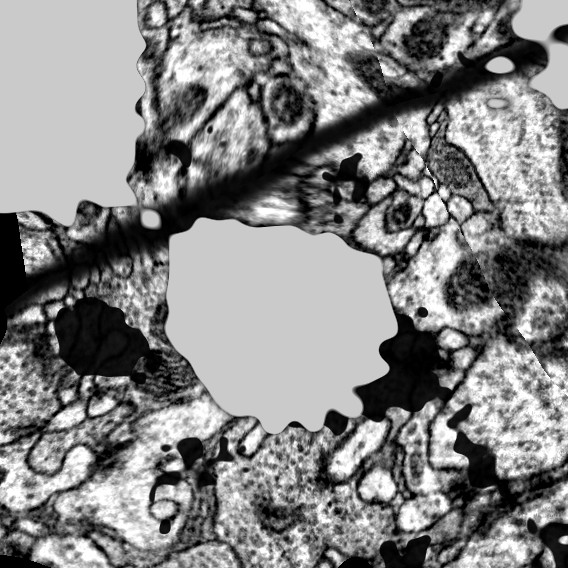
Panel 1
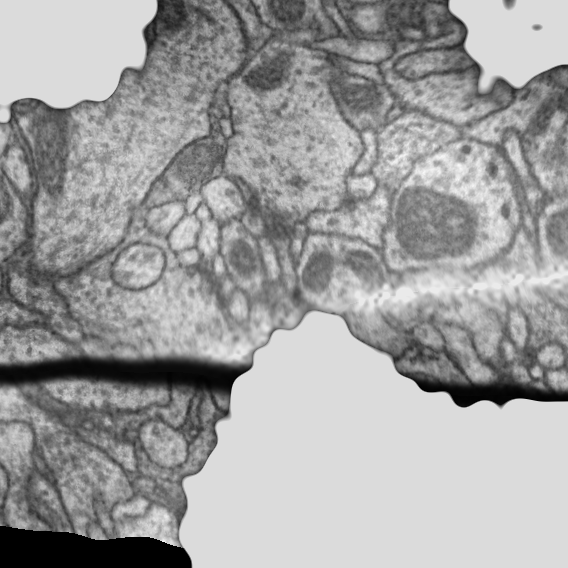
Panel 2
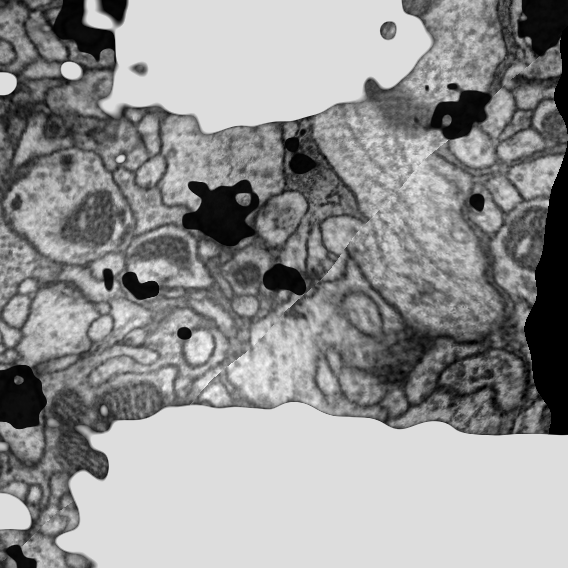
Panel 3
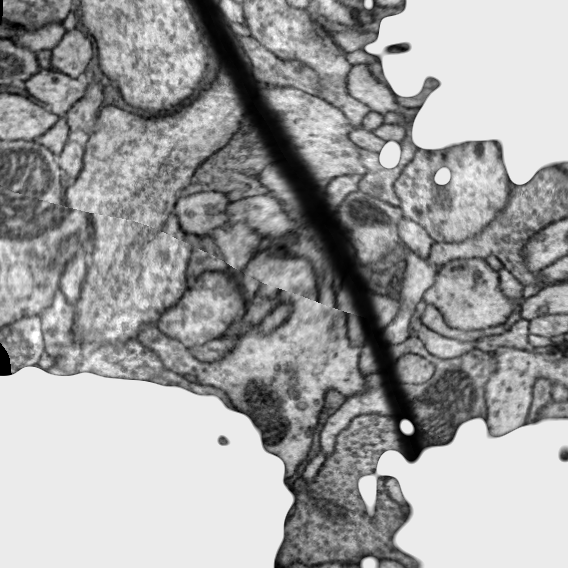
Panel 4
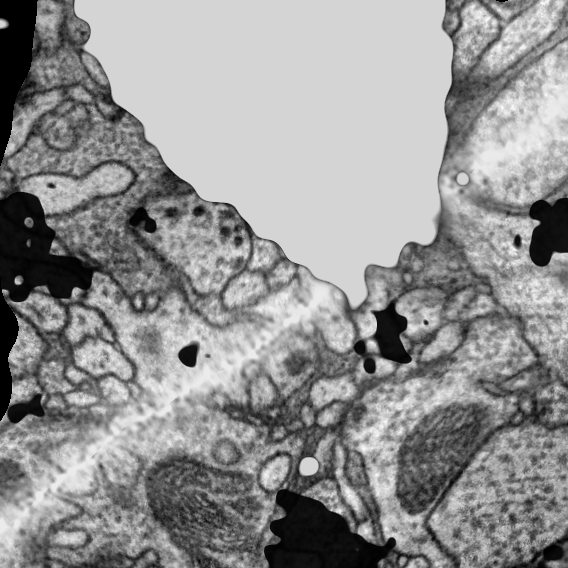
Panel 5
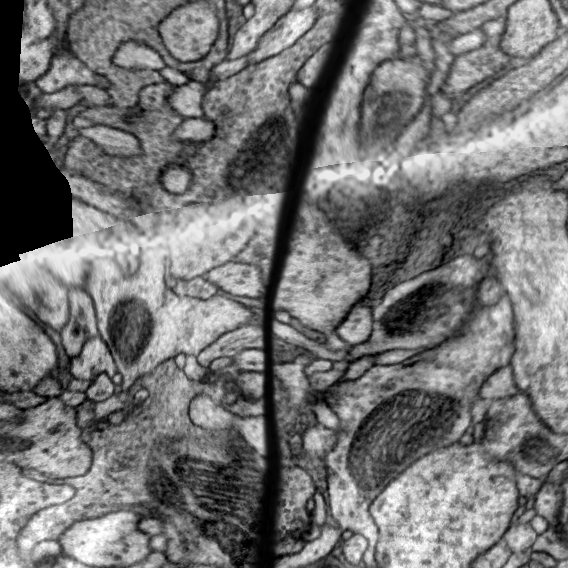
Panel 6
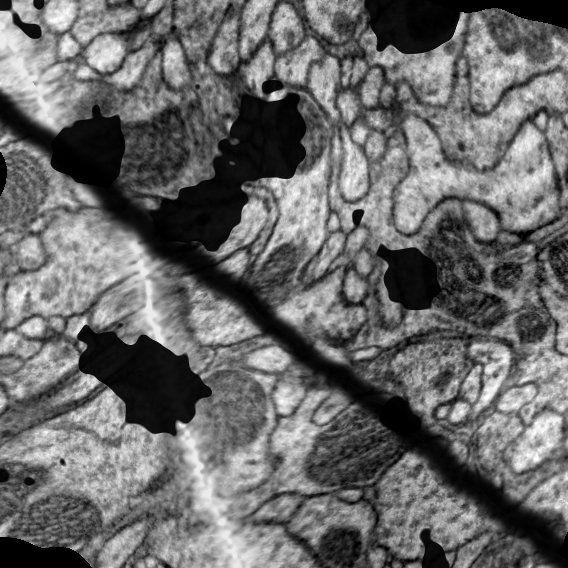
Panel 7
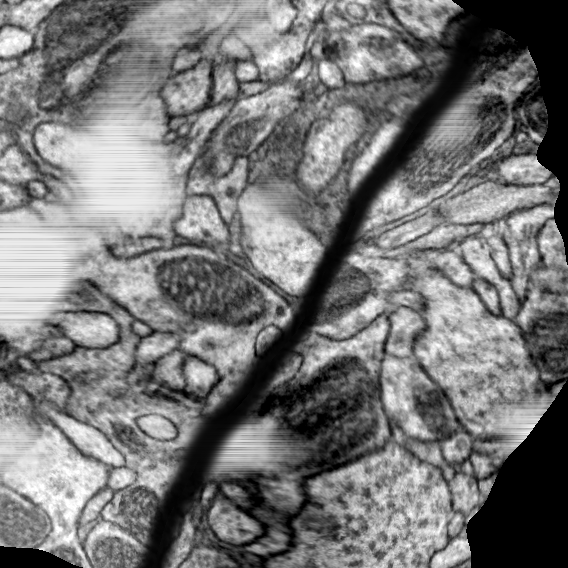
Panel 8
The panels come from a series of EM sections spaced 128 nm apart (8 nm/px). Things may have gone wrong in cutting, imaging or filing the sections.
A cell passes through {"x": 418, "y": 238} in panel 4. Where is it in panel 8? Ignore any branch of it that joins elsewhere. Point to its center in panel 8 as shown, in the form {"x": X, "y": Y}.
{"x": 201, "y": 223}

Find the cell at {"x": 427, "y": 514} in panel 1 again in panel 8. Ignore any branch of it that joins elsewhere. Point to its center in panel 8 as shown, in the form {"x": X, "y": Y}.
{"x": 230, "y": 523}

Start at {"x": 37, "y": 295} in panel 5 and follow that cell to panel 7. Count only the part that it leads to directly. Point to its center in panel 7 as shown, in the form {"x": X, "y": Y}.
{"x": 285, "y": 29}

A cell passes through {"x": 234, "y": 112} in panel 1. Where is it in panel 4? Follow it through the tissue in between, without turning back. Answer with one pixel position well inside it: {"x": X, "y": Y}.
{"x": 392, "y": 133}

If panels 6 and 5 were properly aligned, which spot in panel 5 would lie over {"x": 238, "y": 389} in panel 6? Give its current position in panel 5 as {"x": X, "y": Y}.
{"x": 263, "y": 439}

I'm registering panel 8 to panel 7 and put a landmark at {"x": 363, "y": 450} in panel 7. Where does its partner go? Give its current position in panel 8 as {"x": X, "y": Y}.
{"x": 337, "y": 401}

